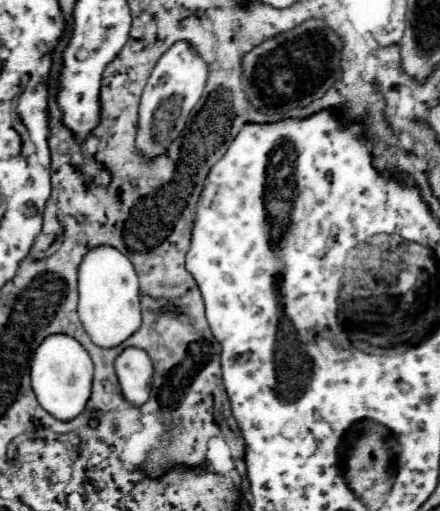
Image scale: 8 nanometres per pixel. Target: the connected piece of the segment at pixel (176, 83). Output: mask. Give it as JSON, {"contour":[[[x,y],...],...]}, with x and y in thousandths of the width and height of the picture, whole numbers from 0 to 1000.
{"contour":[[[418,80],[395,84],[355,123],[336,162],[323,178],[318,217],[314,217],[314,260],[309,260],[309,288],[327,315],[345,315],[364,303],[382,299],[382,288],[395,272],[409,268],[423,233],[441,205],[450,202],[468,166],[468,123],[441,108],[436,92]]]}

